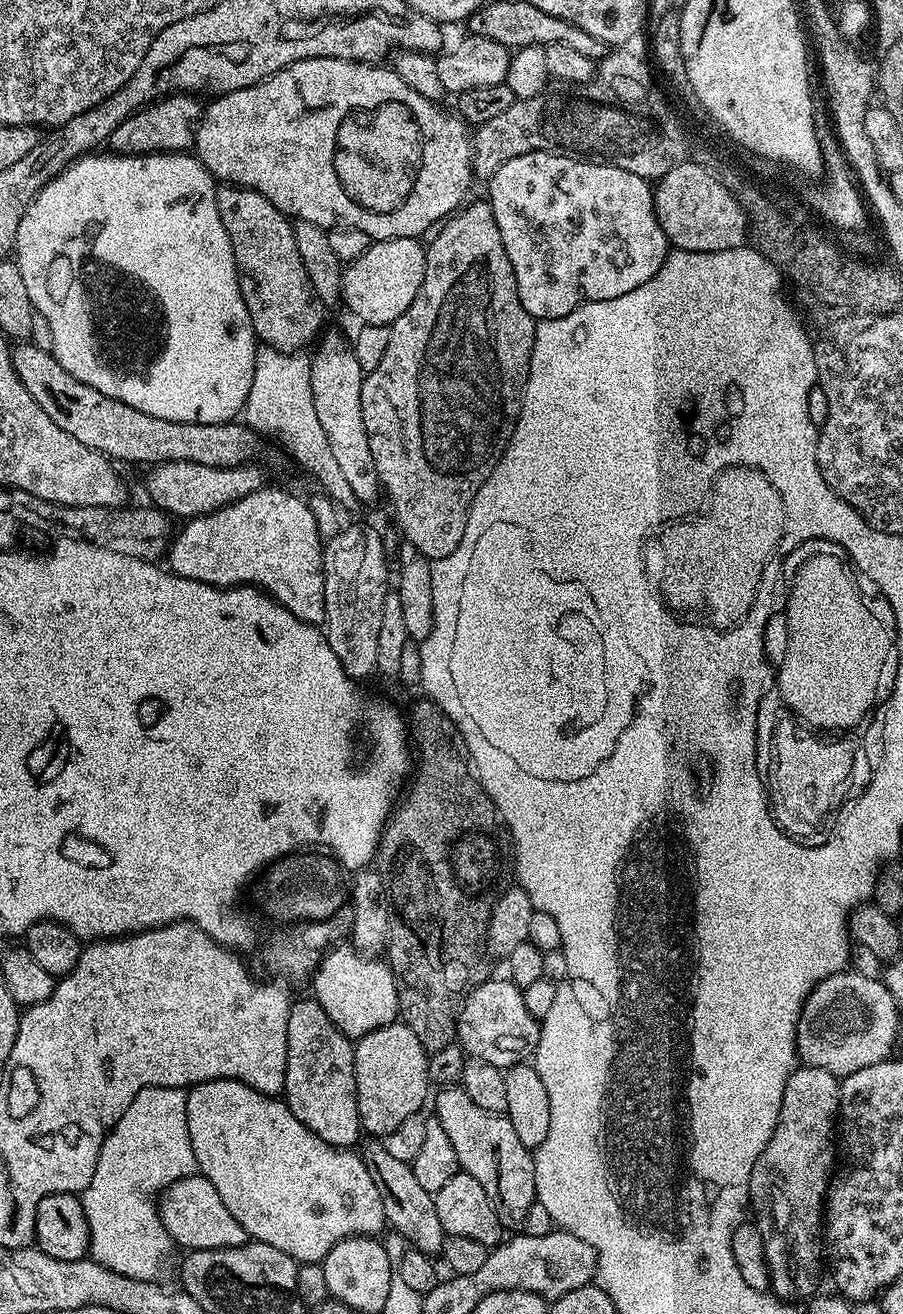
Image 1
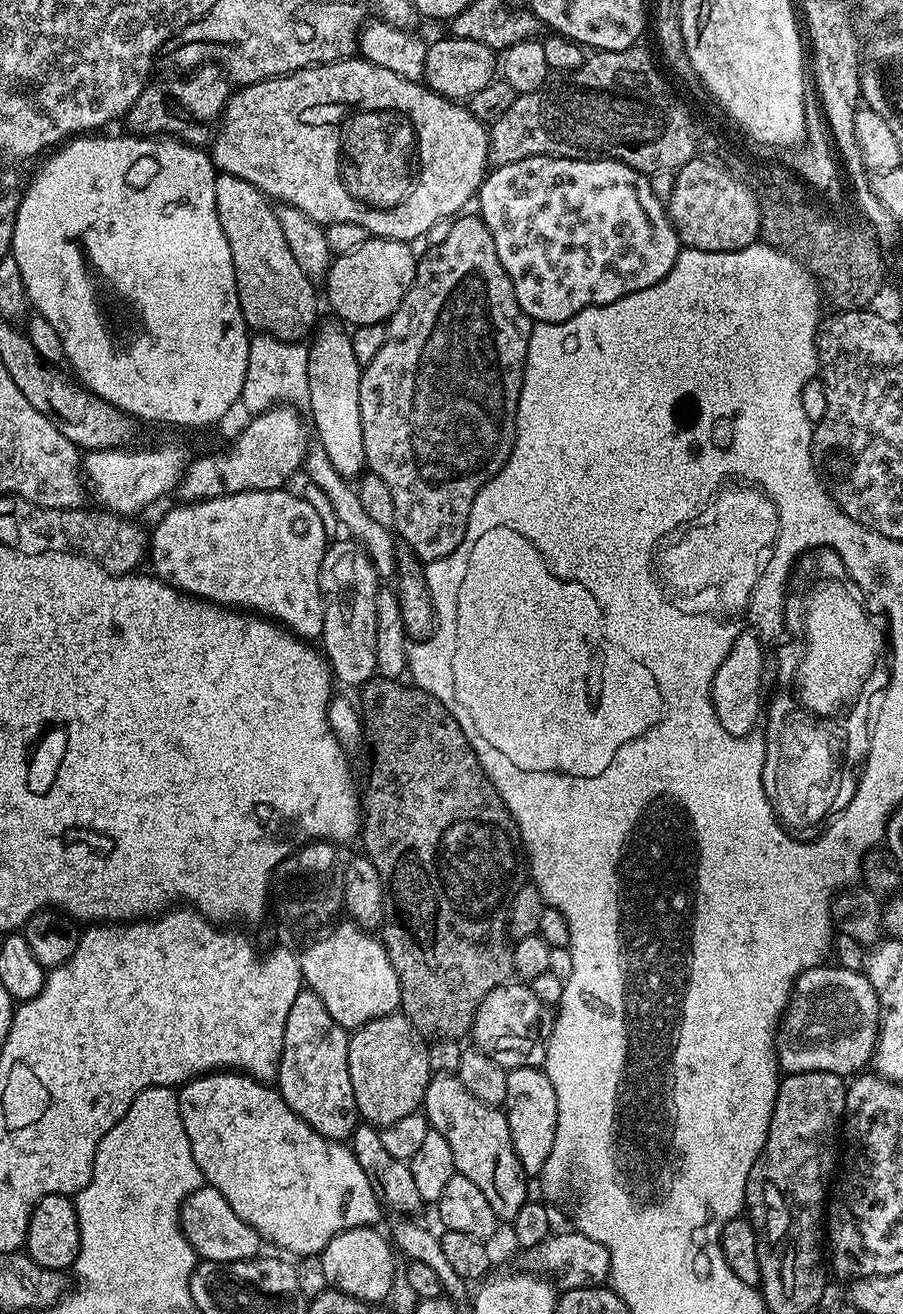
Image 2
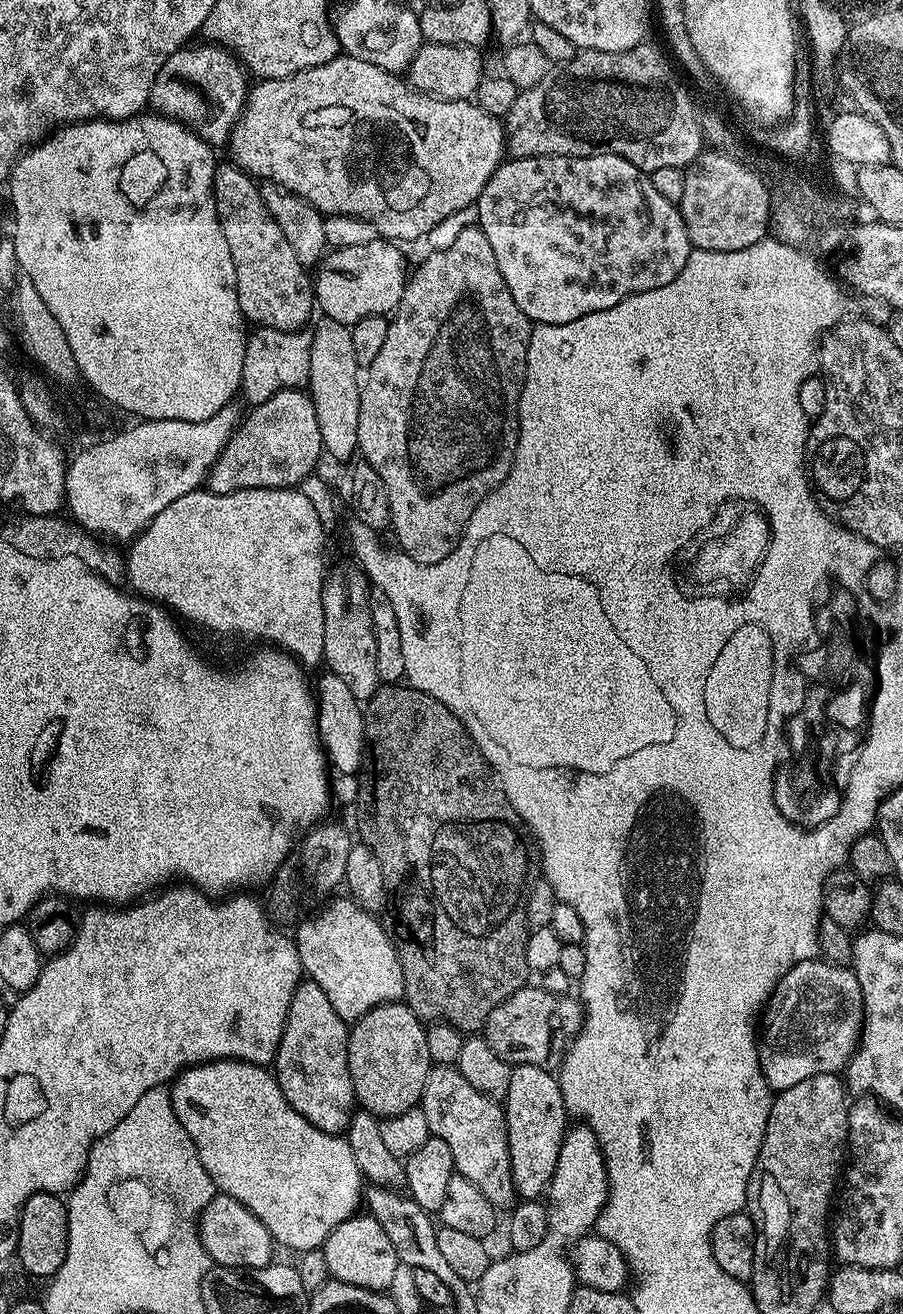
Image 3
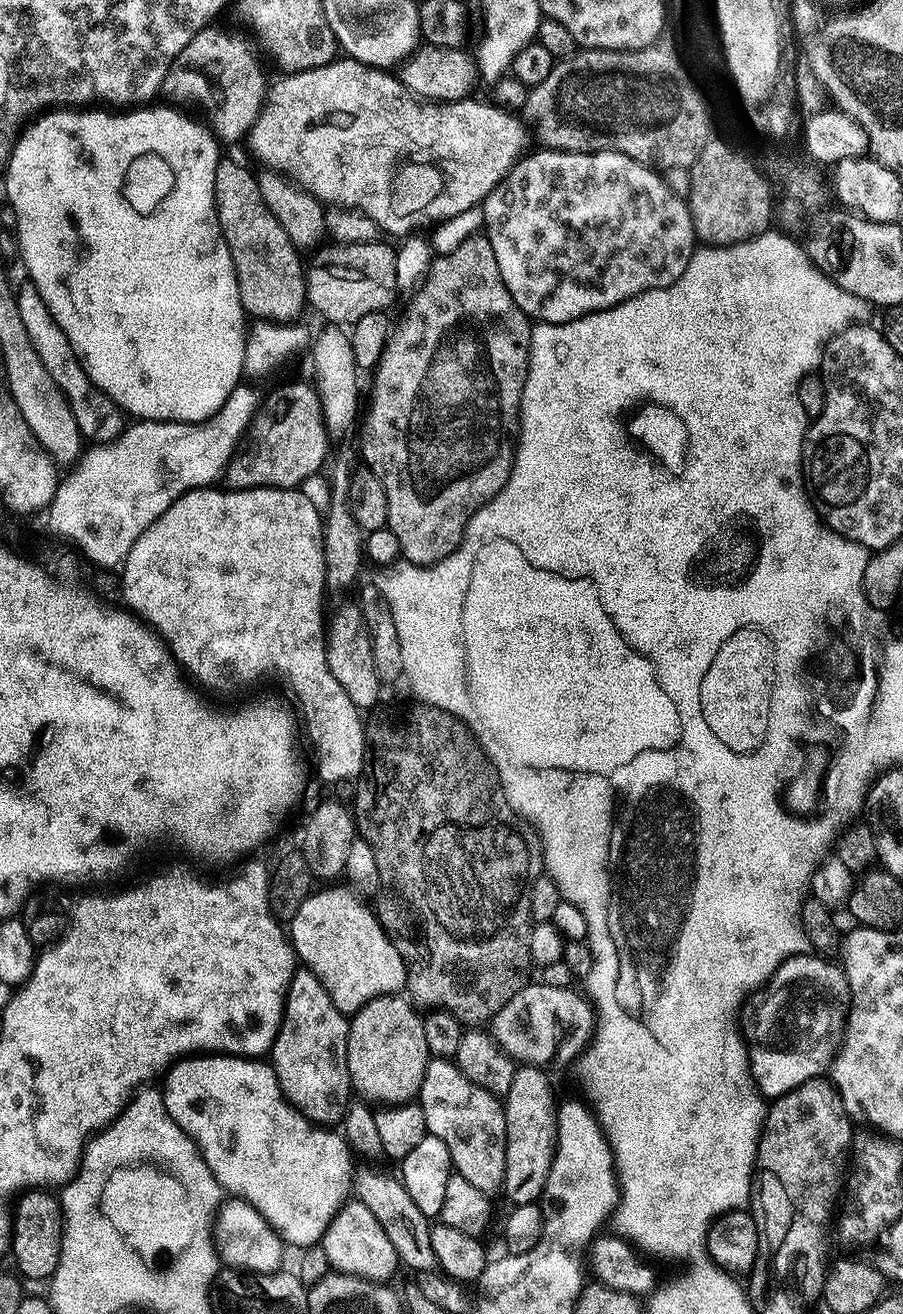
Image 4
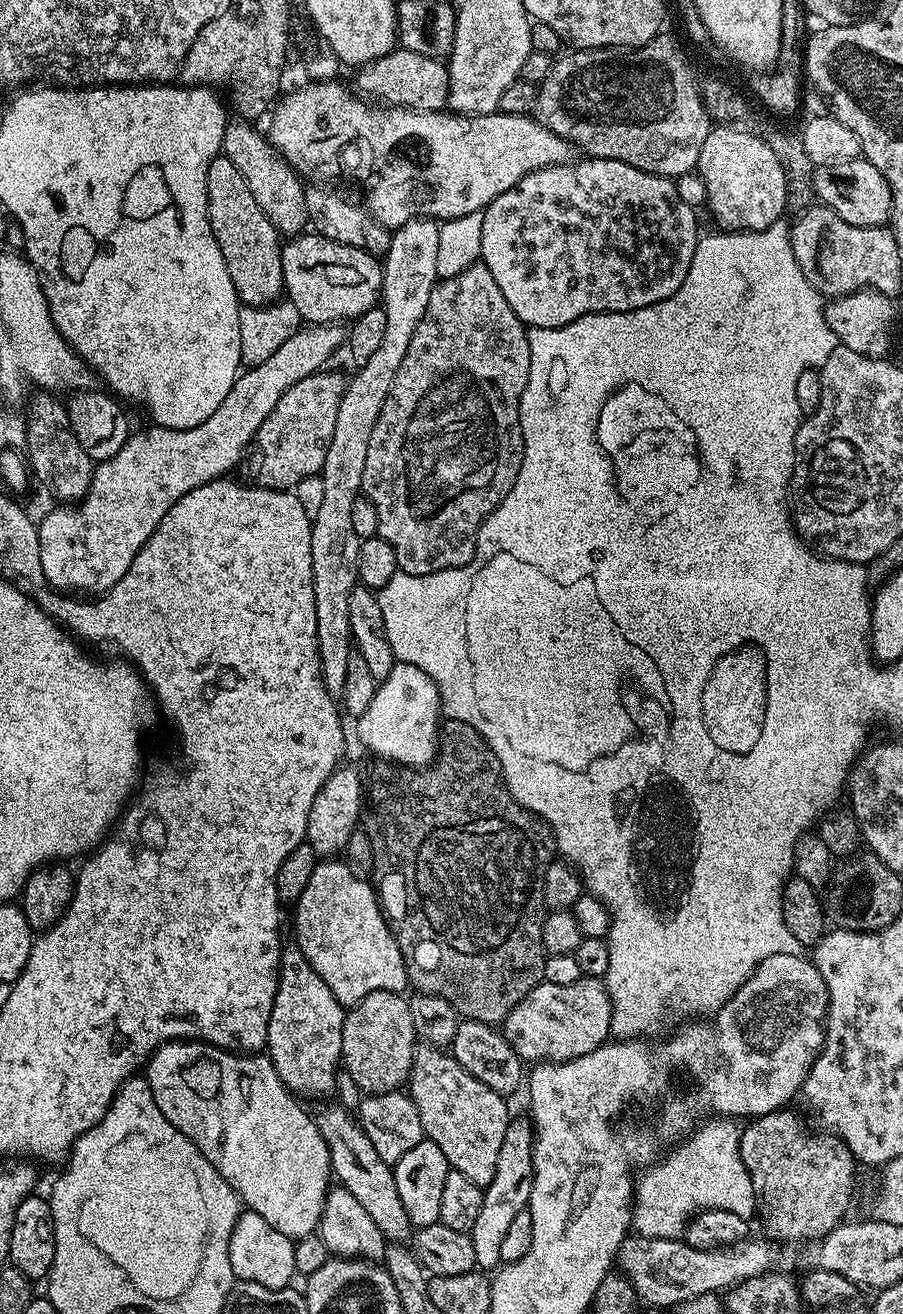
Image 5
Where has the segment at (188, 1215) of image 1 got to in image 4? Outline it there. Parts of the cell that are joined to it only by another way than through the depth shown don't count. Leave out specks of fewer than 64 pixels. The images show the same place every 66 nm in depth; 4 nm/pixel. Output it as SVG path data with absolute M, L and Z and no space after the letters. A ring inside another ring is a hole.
M225 1199L214 1225L216 1252L221 1265L241 1274L273 1274L281 1271L286 1245L279 1234L268 1225L266 1218L244 1200Z

